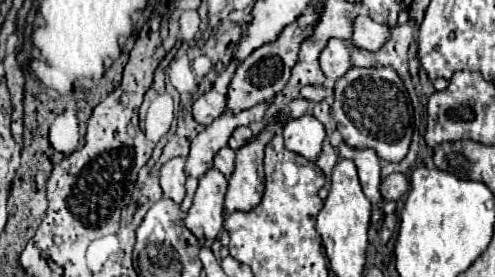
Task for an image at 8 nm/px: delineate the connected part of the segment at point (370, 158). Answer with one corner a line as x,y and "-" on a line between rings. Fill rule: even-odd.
344,142
338,146
338,154
356,164
362,190
364,190
366,198
372,202
372,224
374,224
376,230
380,230
380,224
382,224
382,218
384,218
384,212
380,210
382,196
380,196
380,190
378,190
380,188
380,158
370,148
356,150
356,148
346,146

